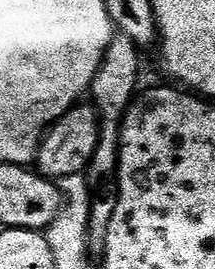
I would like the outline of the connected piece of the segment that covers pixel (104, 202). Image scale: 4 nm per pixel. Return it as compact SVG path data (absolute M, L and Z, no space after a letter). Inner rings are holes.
M124 36L114 37L113 43L105 53L105 60L91 87L92 97L95 99L97 113L101 116L101 140L99 148L95 152L93 162L89 165L87 177L90 186L95 193L93 207L91 208L91 220L89 221L89 237L92 245L97 248L104 247L105 238L109 235L111 216L115 216L115 204L117 203L117 164L121 151L121 122L129 107L138 97L137 85L141 82L141 54L136 42L132 38Z

